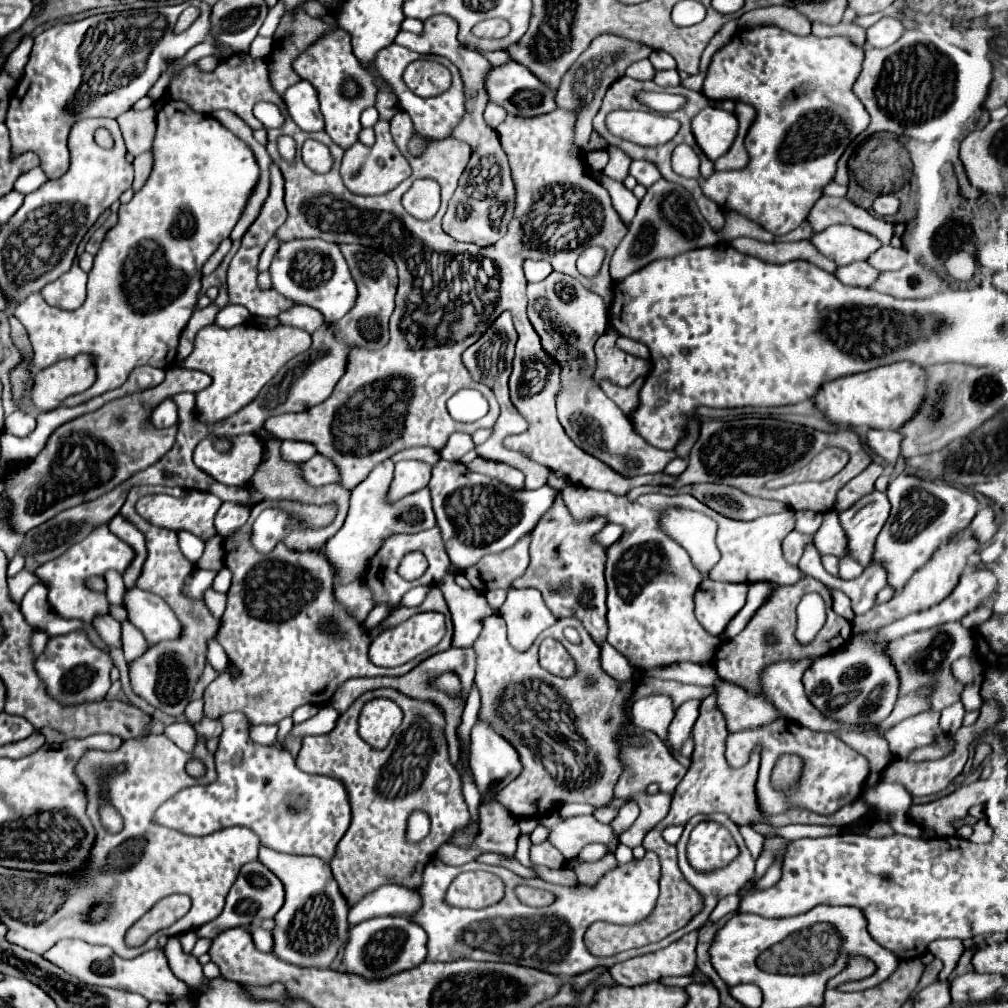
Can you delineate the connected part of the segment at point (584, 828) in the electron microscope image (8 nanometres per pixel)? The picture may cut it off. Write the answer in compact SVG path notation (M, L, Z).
M558 812L546 814L542 824L552 824L552 834L560 834L560 852L564 858L574 858L586 844L600 842L608 846L608 854L614 854L618 848L618 838L614 836L612 826L598 824L592 816L574 816L568 820L560 820Z

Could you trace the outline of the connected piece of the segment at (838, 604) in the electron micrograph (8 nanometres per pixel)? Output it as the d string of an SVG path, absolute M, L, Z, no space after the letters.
M830 588L830 594L832 594L832 610L838 616L844 616L846 620L852 620L854 612L852 612L852 606L850 606L850 598L844 592L834 590L834 588Z

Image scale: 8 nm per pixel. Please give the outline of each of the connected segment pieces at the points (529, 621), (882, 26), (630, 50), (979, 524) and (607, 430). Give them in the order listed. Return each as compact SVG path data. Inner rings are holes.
M534 588L510 590L499 615L506 622L508 641L520 652L528 650L536 636L556 622L540 592Z
M886 16L866 30L866 42L872 48L886 48L894 44L902 36L902 32L904 32L902 22L898 18Z
M600 34L596 36L590 46L580 54L580 58L572 64L572 68L562 78L562 100L556 100L560 108L570 108L578 112L576 122L576 138L574 140L588 140L592 132L592 118L598 114L602 98L612 82L624 76L626 68L642 58L650 56L650 48L642 42L634 42L616 34Z
M984 506L976 516L974 520L970 522L970 530L974 530L976 538L980 544L988 542L994 532L996 532L996 524L994 524L994 510L990 506Z
M552 272L546 280L528 284L528 318L540 334L544 350L562 364L558 418L572 442L626 478L664 472L666 464L677 458L676 452L650 448L640 436L634 436L630 418L592 382L594 342L608 328L604 300L596 292L584 288L576 278Z

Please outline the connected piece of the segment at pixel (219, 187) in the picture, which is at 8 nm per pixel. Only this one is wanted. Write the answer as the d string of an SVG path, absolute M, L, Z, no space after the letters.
M166 100L162 104L162 108L158 110L156 114L156 136L154 136L154 142L152 142L152 156L154 156L154 168L152 168L152 174L148 178L148 182L144 184L144 188L140 192L134 194L134 198L128 202L128 204L122 204L120 210L118 210L118 224L106 234L96 258L94 258L94 268L90 270L88 274L88 296L84 300L84 304L76 310L62 310L62 308L54 308L54 306L48 306L46 300L42 298L42 294L30 294L24 302L18 304L18 308L14 310L14 316L22 322L22 326L26 328L28 336L30 336L30 342L32 342L32 348L34 348L34 364L36 368L46 368L46 366L52 366L56 364L58 360L64 360L64 358L74 358L78 354L92 354L96 358L96 372L98 372L98 378L94 382L92 388L88 388L86 392L78 394L78 396L70 396L64 404L66 406L78 406L82 402L88 402L90 398L94 396L100 396L108 390L114 390L118 386L122 386L130 372L136 368L136 366L154 366L154 368L170 368L174 366L176 362L176 350L178 350L178 338L180 338L180 332L184 330L184 326L188 324L194 308L196 308L196 302L198 302L198 292L200 292L200 278L202 278L202 266L204 262L210 258L210 254L216 252L218 244L230 236L232 228L236 226L236 222L240 220L242 212L246 210L246 204L254 192L254 186L260 178L260 168L256 164L256 158L250 150L250 146L246 142L242 142L238 136L234 136L228 128L224 128L218 120L214 120L212 116L204 116L204 114L198 114L194 112L186 102L182 100Z

